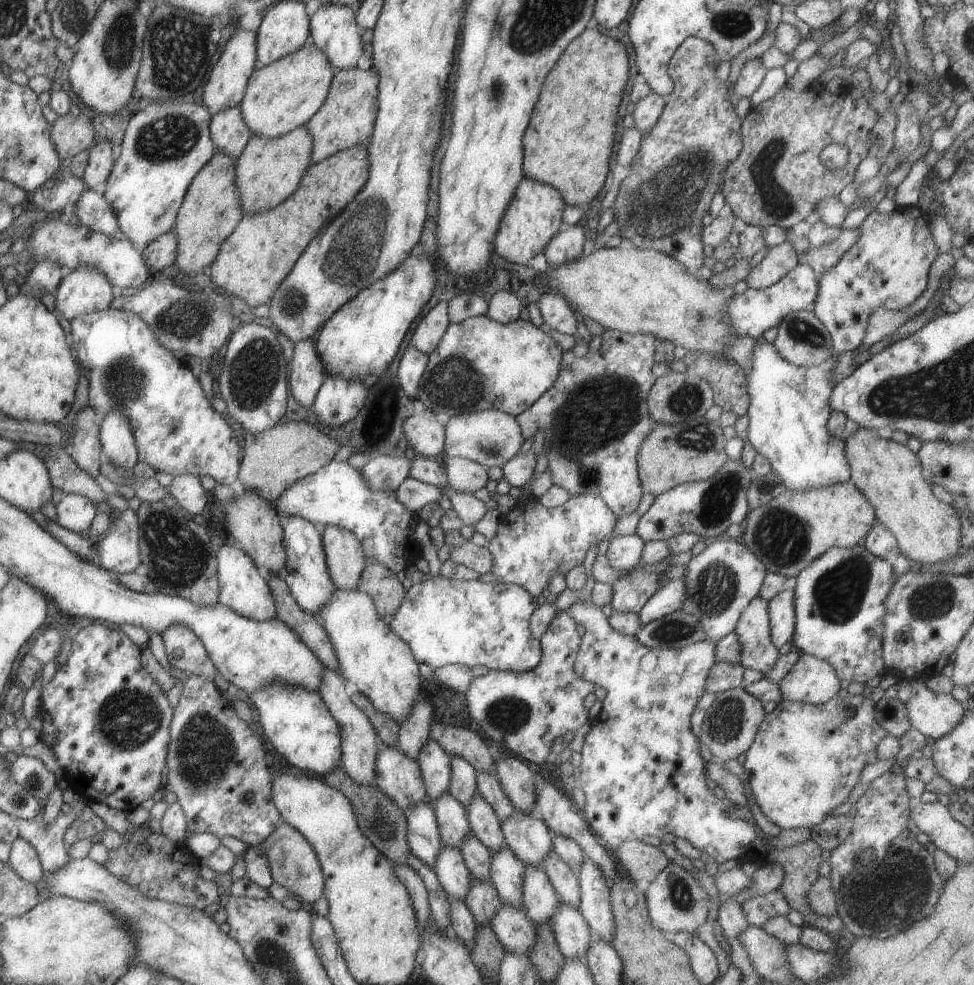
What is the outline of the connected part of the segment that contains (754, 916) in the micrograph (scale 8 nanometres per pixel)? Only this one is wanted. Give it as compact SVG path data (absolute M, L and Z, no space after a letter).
M776 889L746 899L740 905L740 910L744 915L743 923L761 927L770 917L786 916L790 907L780 890Z

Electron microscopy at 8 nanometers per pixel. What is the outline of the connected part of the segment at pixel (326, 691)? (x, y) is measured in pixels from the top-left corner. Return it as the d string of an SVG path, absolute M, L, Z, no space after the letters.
M323 667L321 670L321 683L316 691L321 701L325 704L327 711L331 714L337 724L340 737L340 764L342 770L350 780L357 785L374 784L374 761L376 750L380 746L378 737L373 726L369 723L367 716L351 702L345 694L346 681L335 671Z

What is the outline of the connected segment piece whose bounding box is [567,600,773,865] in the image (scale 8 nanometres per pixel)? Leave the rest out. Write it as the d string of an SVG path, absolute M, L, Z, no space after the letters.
M591 600L587 603L571 604L567 609L569 616L575 622L580 623L585 629L585 633L580 637L580 646L577 650L577 655L573 664L573 671L583 680L592 683L596 687L605 689L607 693L605 699L602 701L600 711L596 716L590 718L591 730L587 732L585 740L579 754L581 755L581 762L579 762L579 773L577 785L579 786L583 795L585 795L585 807L580 810L584 822L588 828L593 830L599 837L609 840L610 838L619 838L621 841L631 841L632 839L643 840L649 836L661 839L666 833L674 834L677 837L683 838L688 844L697 848L700 852L705 852L712 858L717 865L725 863L728 860L735 859L739 863L751 860L755 862L764 862L766 853L769 848L773 848L765 844L761 837L763 833L759 830L757 825L751 825L745 820L738 820L737 818L729 818L727 811L733 807L733 804L725 797L723 799L716 798L712 790L707 788L705 784L705 763L703 758L699 755L699 742L698 738L693 735L690 730L690 715L695 709L697 700L706 692L704 685L709 675L710 667L713 666L715 661L715 643L710 642L708 639L698 641L683 649L651 649L641 644L634 638L633 635L618 634L607 623L607 619L602 614L602 608L592 604Z

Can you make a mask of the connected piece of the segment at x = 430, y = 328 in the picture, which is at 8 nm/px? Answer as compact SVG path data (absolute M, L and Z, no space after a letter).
M435 304L415 326L413 336L409 340L410 346L428 356L437 347L449 324L447 304Z

